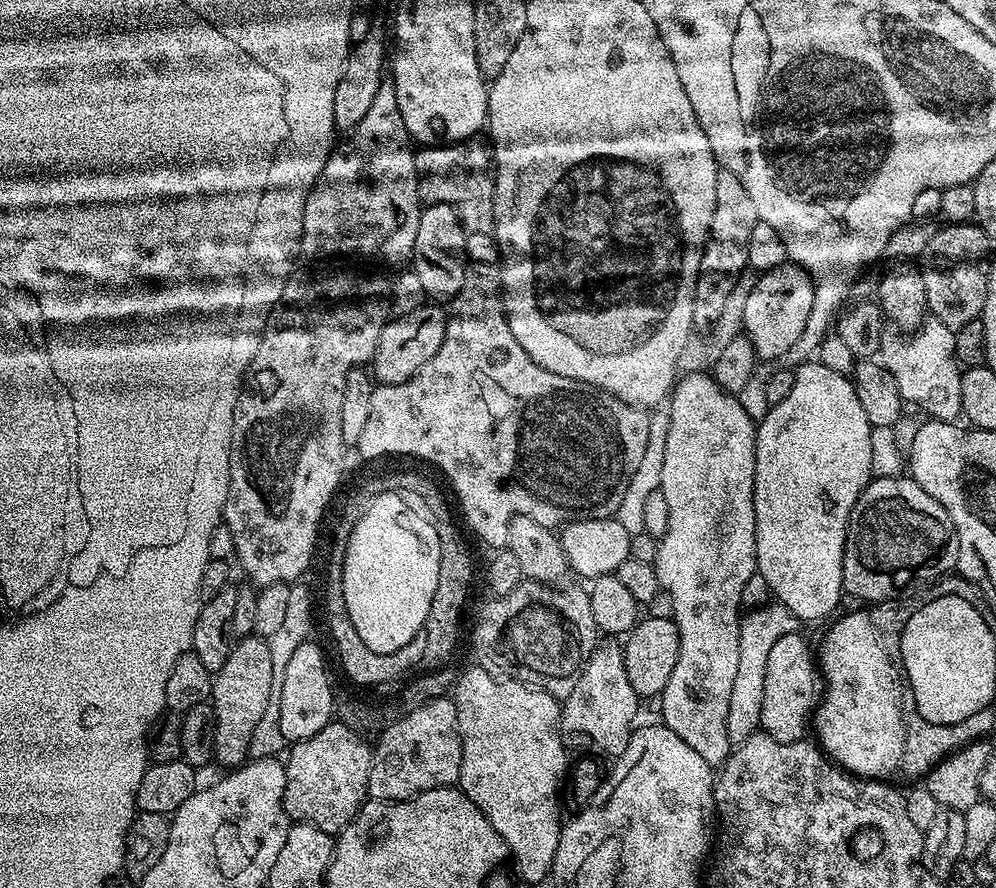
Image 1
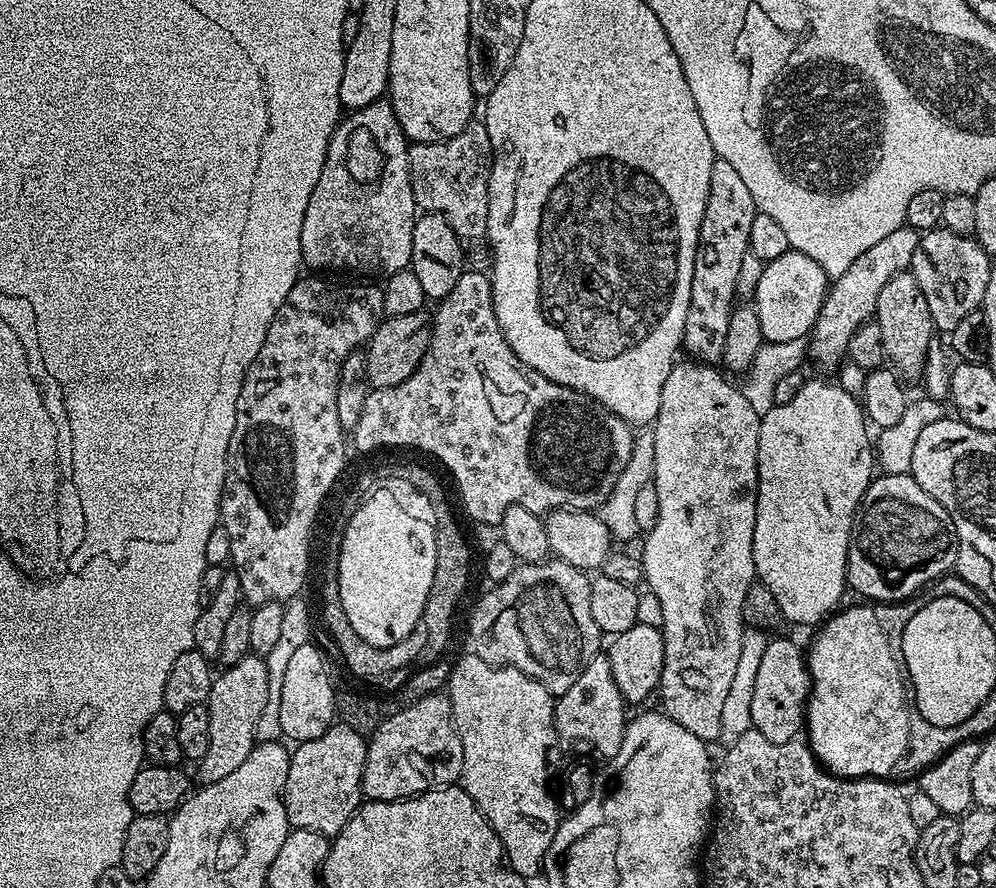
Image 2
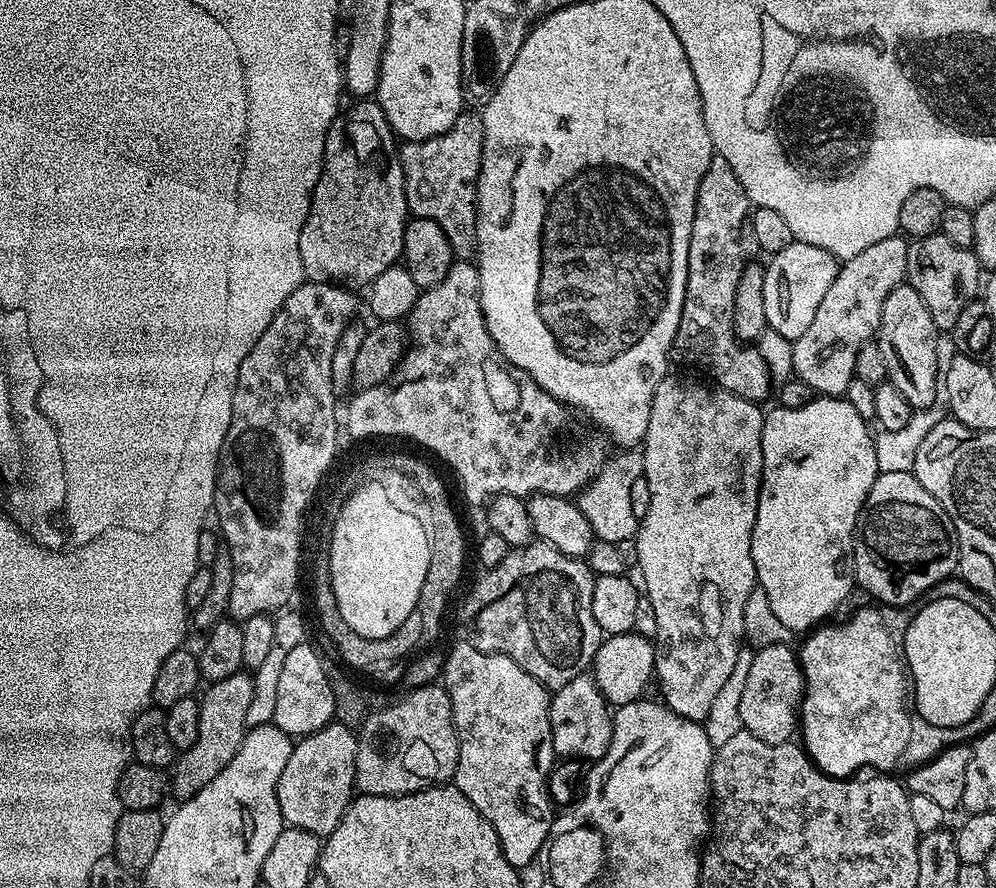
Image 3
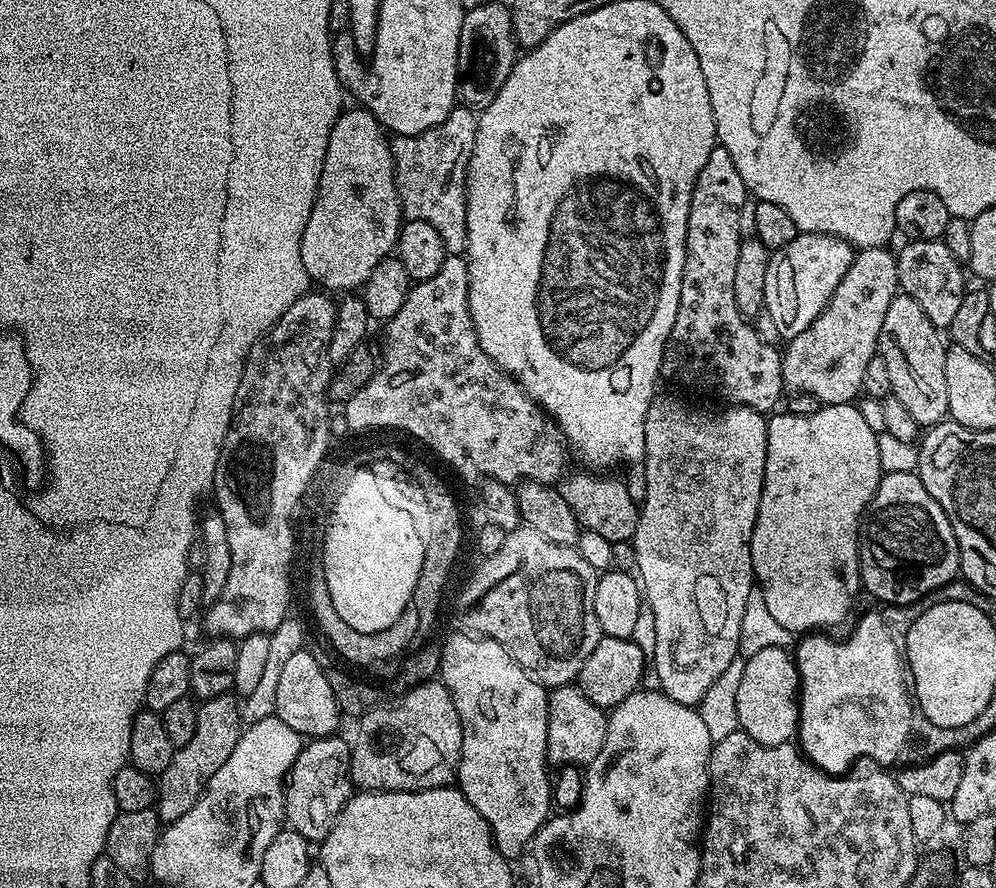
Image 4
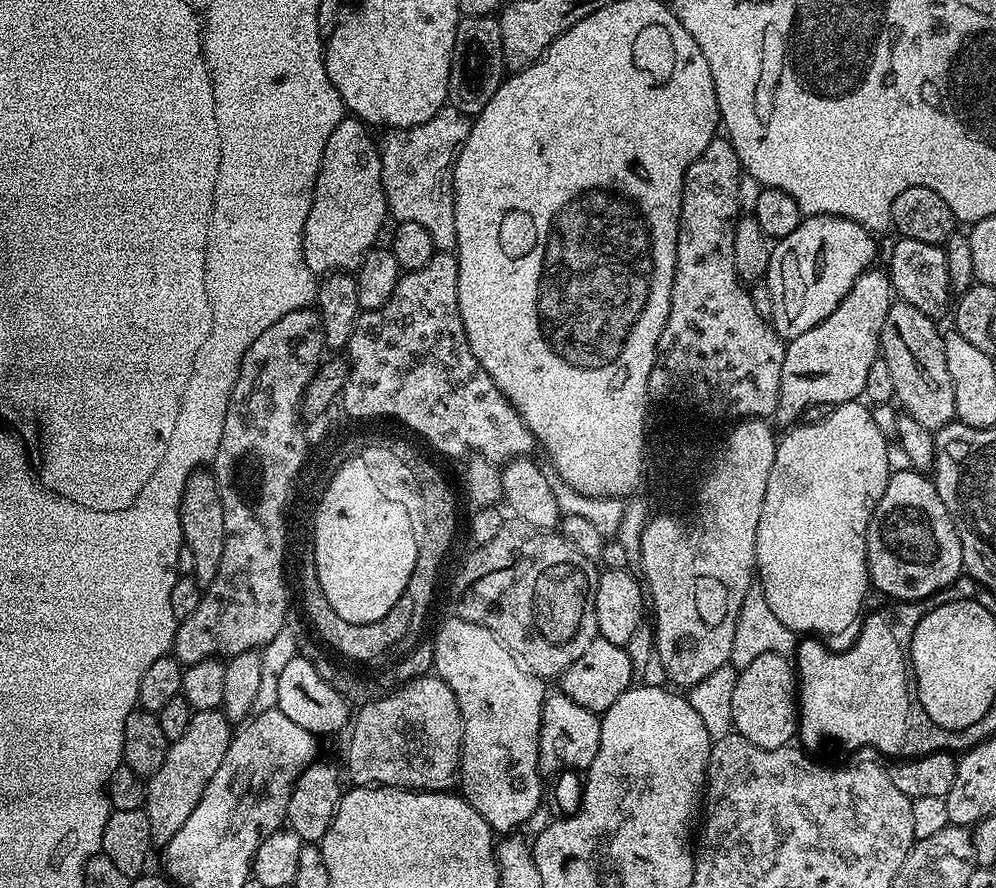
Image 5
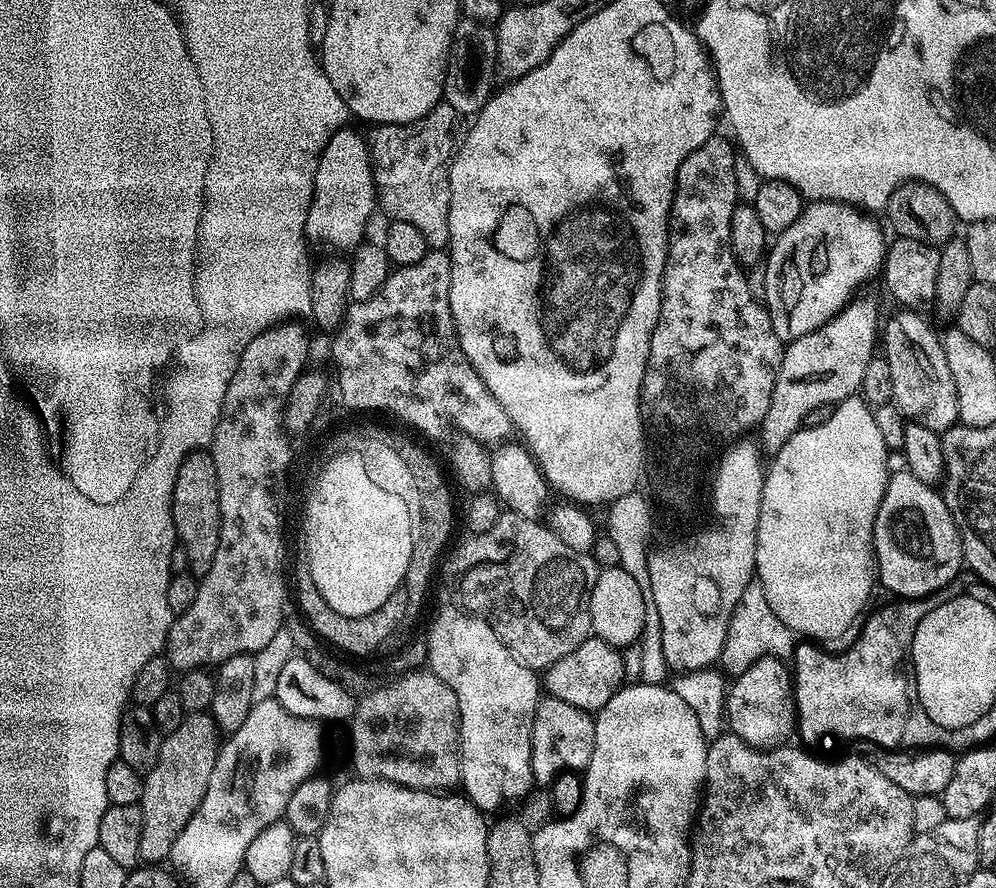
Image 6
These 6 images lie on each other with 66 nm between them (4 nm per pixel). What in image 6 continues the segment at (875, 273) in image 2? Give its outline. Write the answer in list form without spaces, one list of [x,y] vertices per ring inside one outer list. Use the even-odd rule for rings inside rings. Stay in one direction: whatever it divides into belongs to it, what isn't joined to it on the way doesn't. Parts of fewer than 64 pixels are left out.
[[[853,299],[833,320],[827,320],[821,328],[814,329],[810,334],[799,336],[796,340],[787,341],[784,349],[784,357],[780,368],[776,371],[774,382],[774,394],[770,402],[770,410],[762,418],[758,426],[760,440],[758,444],[765,453],[774,454],[786,446],[786,442],[794,433],[804,427],[806,414],[823,404],[837,405],[847,396],[855,396],[860,391],[860,383],[866,362],[870,362],[874,355],[874,349],[878,344],[878,326],[876,330],[876,304],[872,300]]]

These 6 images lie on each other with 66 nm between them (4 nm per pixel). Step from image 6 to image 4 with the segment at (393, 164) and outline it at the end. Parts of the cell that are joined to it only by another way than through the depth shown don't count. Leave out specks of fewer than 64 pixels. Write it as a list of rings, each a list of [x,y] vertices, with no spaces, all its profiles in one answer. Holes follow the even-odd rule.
[[[457,106],[438,126],[417,136],[396,136],[391,141],[403,219],[430,222],[430,226],[442,234],[445,253],[453,256],[464,256],[468,247],[463,183],[476,137],[477,119],[473,109]]]

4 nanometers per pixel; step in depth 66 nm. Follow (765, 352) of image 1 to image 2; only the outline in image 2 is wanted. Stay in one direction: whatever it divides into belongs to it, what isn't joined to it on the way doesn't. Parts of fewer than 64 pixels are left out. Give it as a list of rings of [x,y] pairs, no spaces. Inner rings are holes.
[[[791,250],[778,258],[767,261],[761,268],[764,269],[759,269],[758,272],[754,307],[756,309],[756,321],[765,341],[775,346],[782,342],[805,339],[811,333],[813,326],[816,325],[816,319],[824,305],[824,297],[828,294],[830,277],[824,273],[822,266],[818,266],[818,262],[814,262],[814,258],[806,258],[806,254]]]

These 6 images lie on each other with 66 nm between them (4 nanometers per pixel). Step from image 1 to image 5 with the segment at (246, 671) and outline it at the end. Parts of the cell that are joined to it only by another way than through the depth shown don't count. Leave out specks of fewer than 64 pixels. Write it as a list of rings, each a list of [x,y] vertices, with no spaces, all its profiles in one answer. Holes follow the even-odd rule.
[[[193,711],[192,721],[188,723],[186,730],[169,743],[164,751],[162,766],[158,766],[158,770],[147,777],[144,790],[142,807],[149,818],[153,845],[166,846],[172,841],[174,834],[178,834],[178,830],[186,826],[186,818],[194,814],[194,806],[198,806],[210,778],[214,778],[214,770],[222,766],[222,758],[233,735],[233,727],[223,711]]]

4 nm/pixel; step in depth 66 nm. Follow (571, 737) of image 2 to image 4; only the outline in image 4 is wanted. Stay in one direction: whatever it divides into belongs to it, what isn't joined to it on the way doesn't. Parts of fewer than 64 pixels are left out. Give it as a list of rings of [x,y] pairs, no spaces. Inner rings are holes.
[[[563,684],[548,692],[548,759],[553,765],[574,764],[587,766],[602,750],[602,742],[606,742],[608,716],[605,709],[594,706],[590,698],[580,687]]]

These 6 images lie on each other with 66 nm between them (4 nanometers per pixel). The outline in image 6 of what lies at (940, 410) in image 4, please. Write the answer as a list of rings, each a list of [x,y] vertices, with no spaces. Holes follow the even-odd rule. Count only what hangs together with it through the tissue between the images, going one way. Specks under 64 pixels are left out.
[[[902,310],[890,319],[885,330],[882,330],[882,349],[886,361],[890,365],[890,374],[893,375],[893,403],[896,403],[905,419],[911,423],[925,426],[928,430],[943,434],[948,428],[955,427],[959,421],[957,391],[954,385],[953,374],[947,365],[946,354],[941,337],[932,330],[921,313],[911,310]]]

